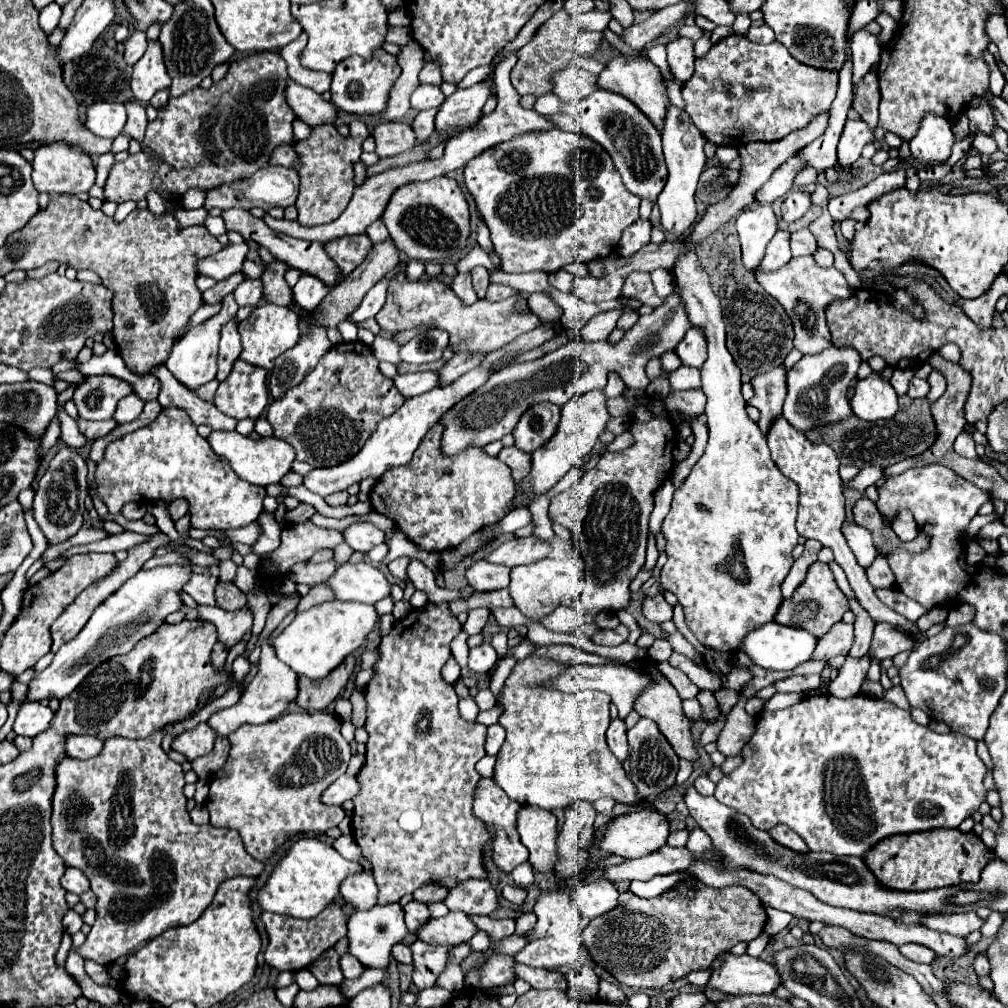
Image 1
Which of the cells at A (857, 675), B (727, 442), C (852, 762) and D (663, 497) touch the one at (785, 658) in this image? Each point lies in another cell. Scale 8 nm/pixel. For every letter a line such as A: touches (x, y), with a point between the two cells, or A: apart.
A: apart
B: touches (752, 629)
C: apart
D: apart

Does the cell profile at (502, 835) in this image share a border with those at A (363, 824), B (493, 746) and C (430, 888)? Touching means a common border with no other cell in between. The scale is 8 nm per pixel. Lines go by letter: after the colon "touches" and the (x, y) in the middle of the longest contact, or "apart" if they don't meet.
A: touches (474, 815)
B: apart
C: apart

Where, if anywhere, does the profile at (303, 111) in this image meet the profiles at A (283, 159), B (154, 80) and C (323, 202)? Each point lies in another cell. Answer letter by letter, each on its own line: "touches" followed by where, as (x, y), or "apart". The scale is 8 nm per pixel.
A: apart
B: apart
C: touches (323, 122)

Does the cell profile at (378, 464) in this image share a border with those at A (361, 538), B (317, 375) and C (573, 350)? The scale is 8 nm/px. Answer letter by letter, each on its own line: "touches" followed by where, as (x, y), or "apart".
A: apart
B: touches (364, 443)
C: touches (464, 397)

